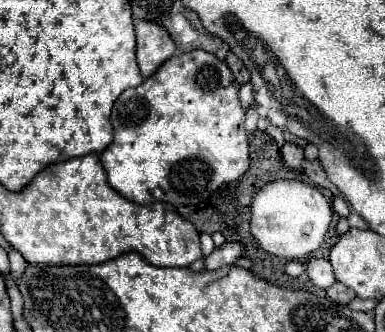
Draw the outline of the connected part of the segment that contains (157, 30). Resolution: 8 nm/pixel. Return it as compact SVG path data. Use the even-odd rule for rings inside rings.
M152 21L136 23L136 57L142 71L142 77L150 77L168 57L176 53L176 45L170 33Z

